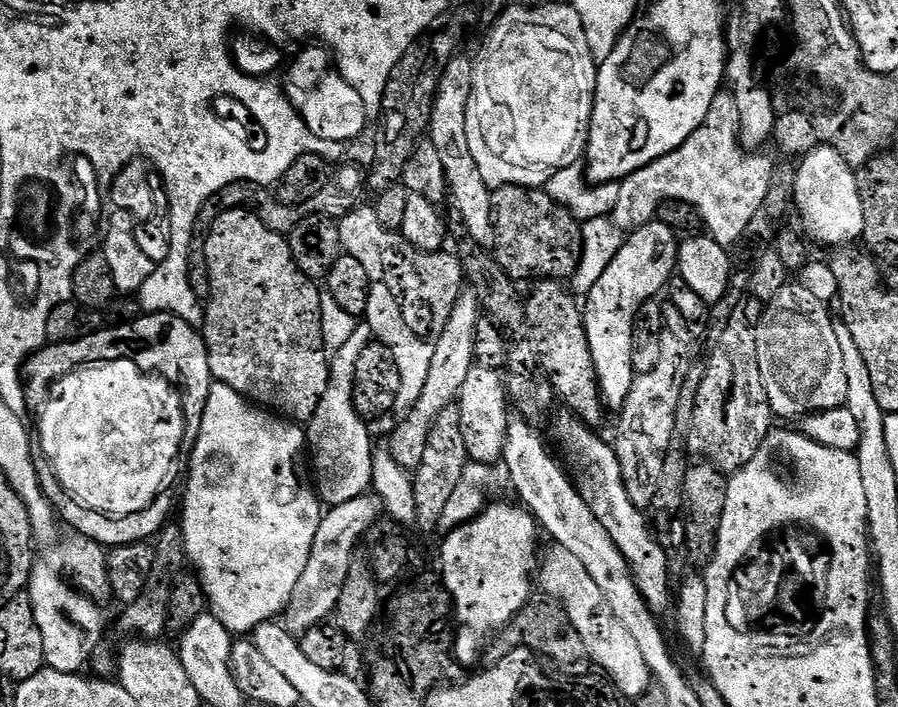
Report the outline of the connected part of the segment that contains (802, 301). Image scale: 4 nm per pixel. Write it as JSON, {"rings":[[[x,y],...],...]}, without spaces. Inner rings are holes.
{"rings":[[[788,282],[776,297],[766,304],[766,311],[760,317],[760,328],[758,334],[758,362],[762,366],[762,378],[766,382],[766,394],[770,398],[770,406],[777,417],[798,416],[804,418],[809,413],[828,411],[831,408],[842,408],[848,403],[848,375],[846,374],[845,359],[842,354],[842,342],[836,329],[837,321],[832,320],[828,313],[829,305],[823,300],[819,300],[803,282]]]}

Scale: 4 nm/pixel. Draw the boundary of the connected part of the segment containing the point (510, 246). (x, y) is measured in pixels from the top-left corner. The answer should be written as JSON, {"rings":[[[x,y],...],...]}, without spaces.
{"rings":[[[504,185],[492,194],[492,215],[500,231],[500,245],[494,251],[494,259],[506,275],[517,282],[535,282],[545,277],[568,282],[578,270],[584,253],[584,229],[577,213],[559,204],[544,188],[524,188],[522,185]]]}

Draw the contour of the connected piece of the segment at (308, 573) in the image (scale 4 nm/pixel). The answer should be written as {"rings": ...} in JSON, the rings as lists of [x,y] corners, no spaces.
{"rings":[[[365,494],[350,502],[333,504],[321,515],[318,534],[314,534],[314,546],[306,562],[306,570],[302,570],[302,578],[298,578],[298,586],[294,586],[294,594],[286,609],[286,627],[289,632],[303,634],[316,624],[323,624],[335,613],[338,598],[342,598],[342,588],[346,586],[350,563],[348,555],[384,515],[384,503],[375,494]]]}

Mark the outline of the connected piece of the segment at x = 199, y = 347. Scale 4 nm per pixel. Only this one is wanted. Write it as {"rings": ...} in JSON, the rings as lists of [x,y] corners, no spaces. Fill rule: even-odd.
{"rings":[[[149,312],[147,315],[152,319],[152,332],[132,332],[132,336],[128,336],[128,332],[120,332],[117,325],[112,324],[109,328],[106,326],[97,329],[70,343],[49,343],[46,348],[48,361],[44,360],[40,364],[44,370],[32,370],[29,374],[27,371],[24,384],[24,408],[32,412],[38,409],[41,411],[51,399],[55,382],[66,373],[72,372],[75,367],[127,359],[135,361],[144,371],[157,372],[165,380],[176,385],[189,409],[203,410],[206,400],[210,398],[210,390],[214,383],[208,346],[203,335],[181,316],[169,312]],[[128,340],[132,340],[132,352],[128,352]]]}

